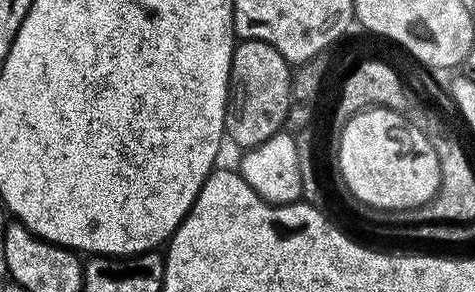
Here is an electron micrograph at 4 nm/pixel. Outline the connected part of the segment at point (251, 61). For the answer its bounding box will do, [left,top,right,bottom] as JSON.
[225,40,292,148]

